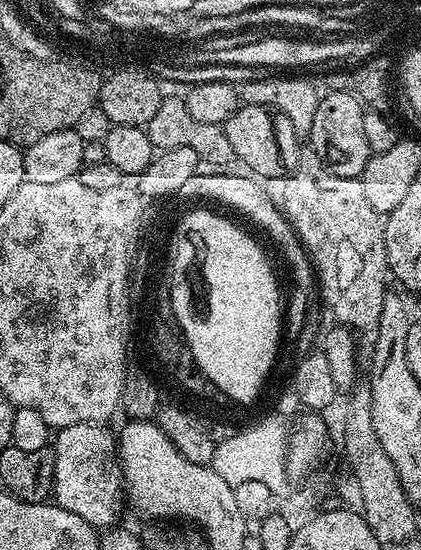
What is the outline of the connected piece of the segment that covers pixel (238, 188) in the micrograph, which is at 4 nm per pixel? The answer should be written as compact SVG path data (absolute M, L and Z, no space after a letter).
M200 172L184 184L181 191L182 197L204 198L204 203L214 204L216 207L228 206L231 210L236 210L240 214L240 219L248 218L254 229L260 235L264 234L269 241L275 242L275 250L283 257L283 262L287 265L287 274L291 277L291 299L285 302L285 338L293 345L299 346L302 342L307 342L315 334L315 313L321 310L321 295L319 293L319 283L315 277L315 269L311 263L311 258L307 254L307 249L301 244L301 240L295 237L295 229L289 224L289 220L284 216L282 209L258 186L260 183L254 177L246 176L242 178L239 174L227 174L231 172Z

